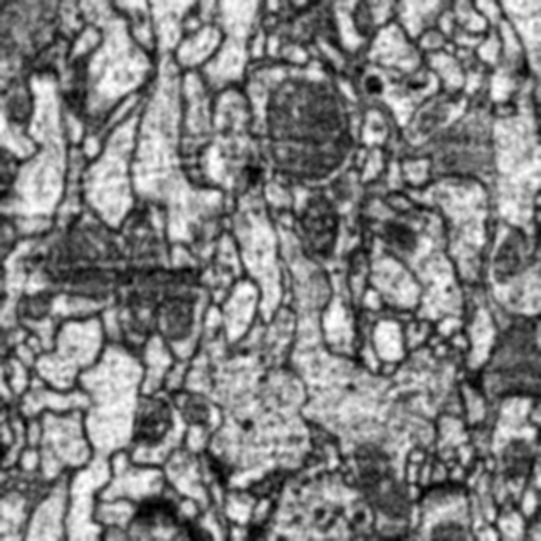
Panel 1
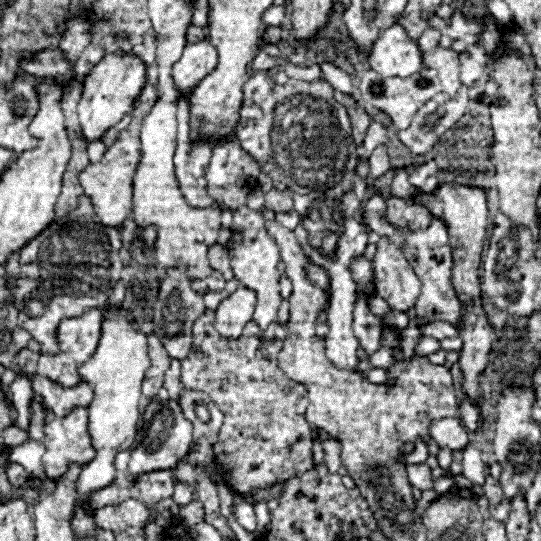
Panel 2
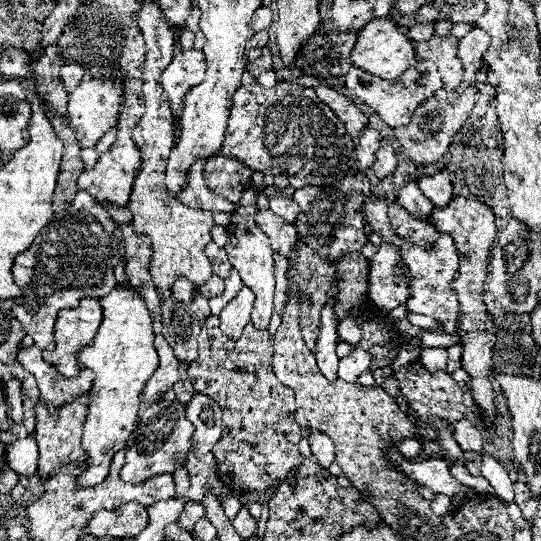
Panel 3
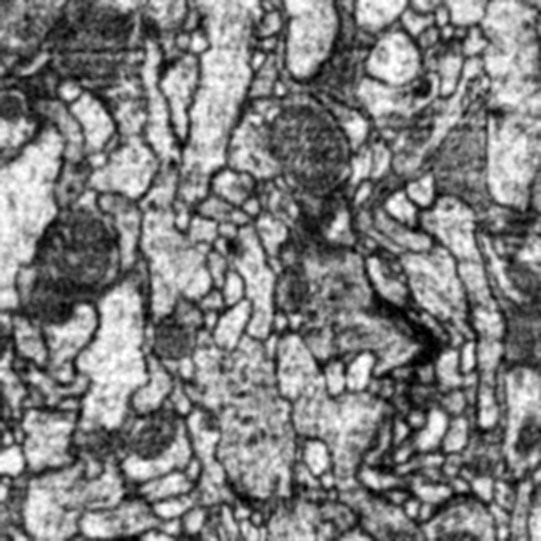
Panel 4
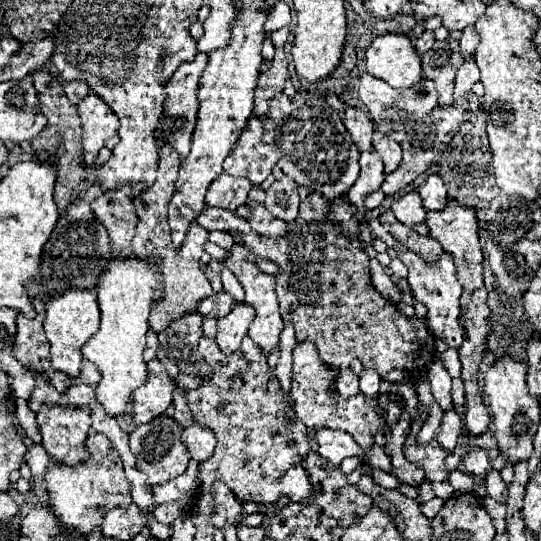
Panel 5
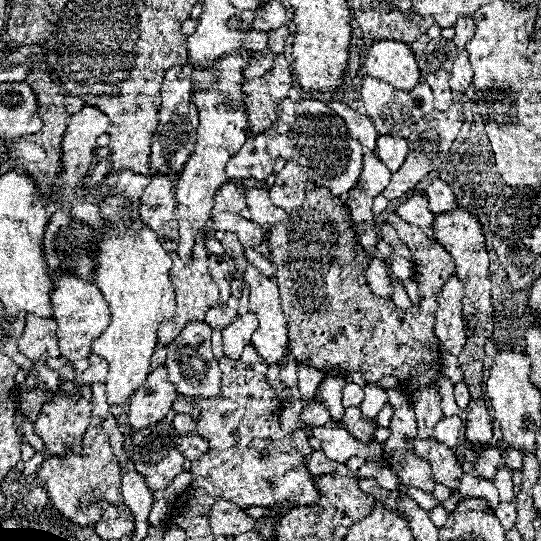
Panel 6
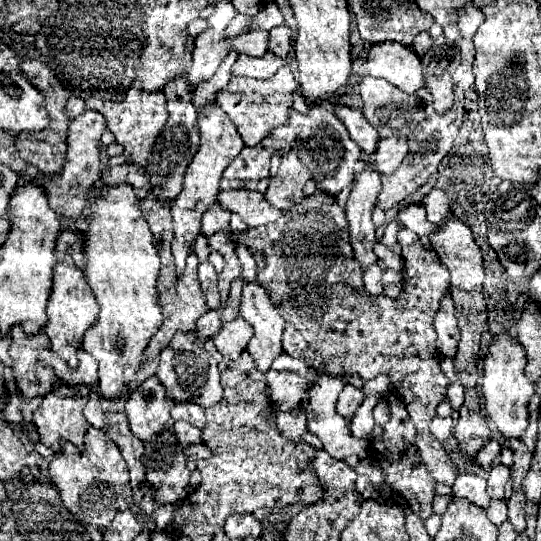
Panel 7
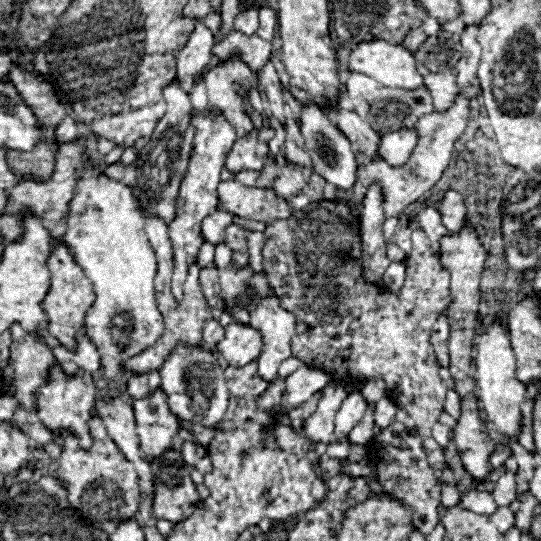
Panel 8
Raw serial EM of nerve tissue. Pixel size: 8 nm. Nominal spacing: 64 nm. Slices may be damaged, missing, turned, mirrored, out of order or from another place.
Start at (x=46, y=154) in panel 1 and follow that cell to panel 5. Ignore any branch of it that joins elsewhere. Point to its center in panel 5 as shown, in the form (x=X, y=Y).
(x=22, y=215)

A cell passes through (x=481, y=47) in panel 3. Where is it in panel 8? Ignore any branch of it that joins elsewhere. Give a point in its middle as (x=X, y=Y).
(x=476, y=0)

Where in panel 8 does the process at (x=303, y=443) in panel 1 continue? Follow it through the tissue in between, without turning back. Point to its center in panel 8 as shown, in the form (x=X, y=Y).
(x=250, y=481)

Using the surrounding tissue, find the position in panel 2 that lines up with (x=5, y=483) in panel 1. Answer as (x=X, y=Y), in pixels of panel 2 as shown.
(x=9, y=485)

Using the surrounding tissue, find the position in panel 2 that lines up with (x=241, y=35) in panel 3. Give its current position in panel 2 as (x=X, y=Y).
(x=253, y=31)

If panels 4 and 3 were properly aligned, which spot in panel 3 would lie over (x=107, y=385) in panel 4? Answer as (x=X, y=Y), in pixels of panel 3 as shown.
(x=116, y=376)

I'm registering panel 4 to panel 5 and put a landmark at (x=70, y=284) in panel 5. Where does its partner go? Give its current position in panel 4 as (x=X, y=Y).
(x=69, y=285)

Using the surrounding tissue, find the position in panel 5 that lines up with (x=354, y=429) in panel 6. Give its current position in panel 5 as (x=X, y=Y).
(x=351, y=428)

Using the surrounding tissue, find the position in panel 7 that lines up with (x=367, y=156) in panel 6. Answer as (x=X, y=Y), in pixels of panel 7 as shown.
(x=364, y=158)

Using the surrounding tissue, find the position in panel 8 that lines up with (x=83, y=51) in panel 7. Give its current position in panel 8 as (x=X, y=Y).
(x=83, y=65)

